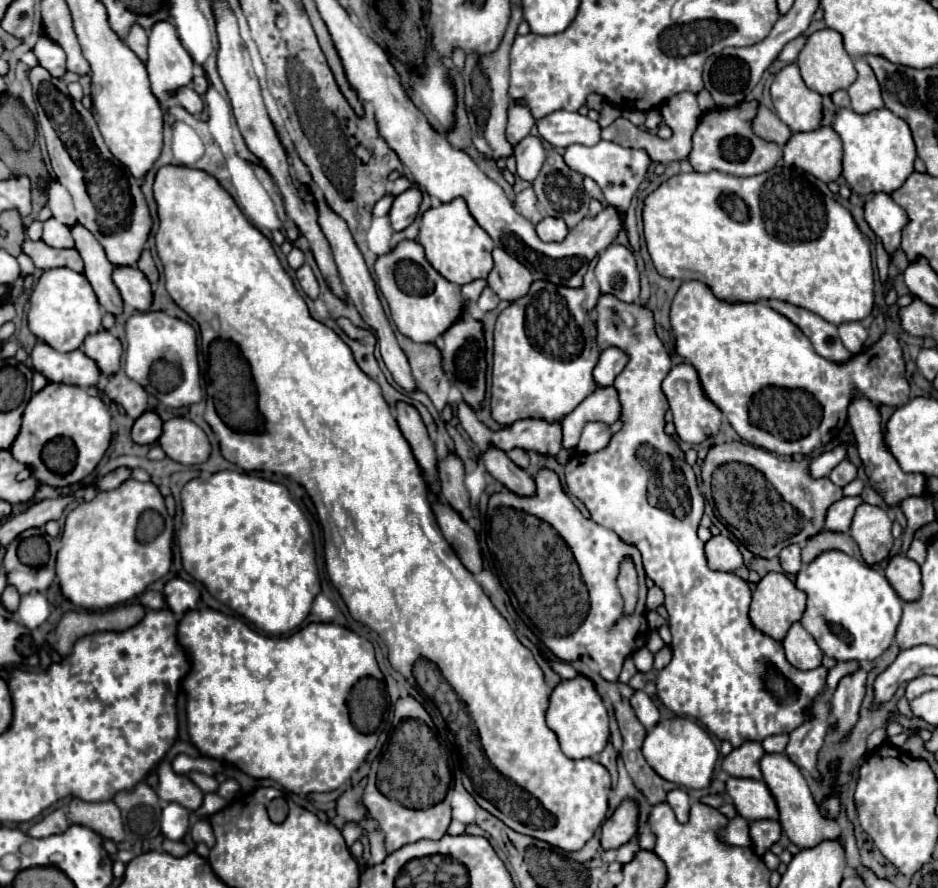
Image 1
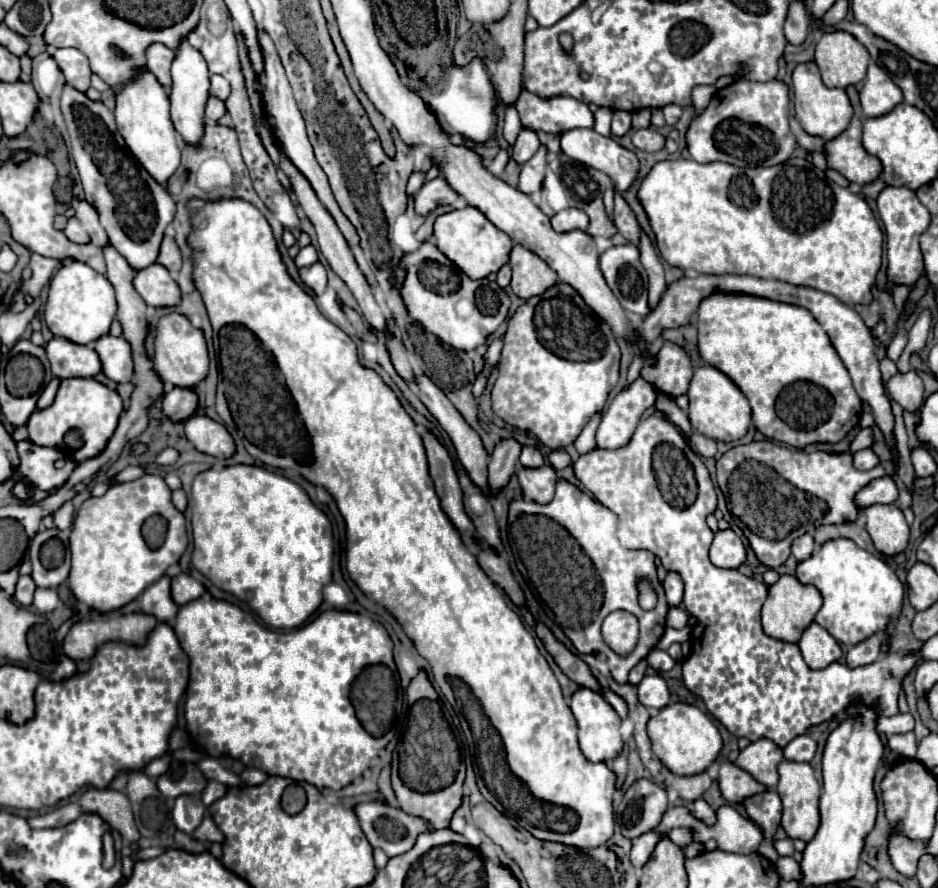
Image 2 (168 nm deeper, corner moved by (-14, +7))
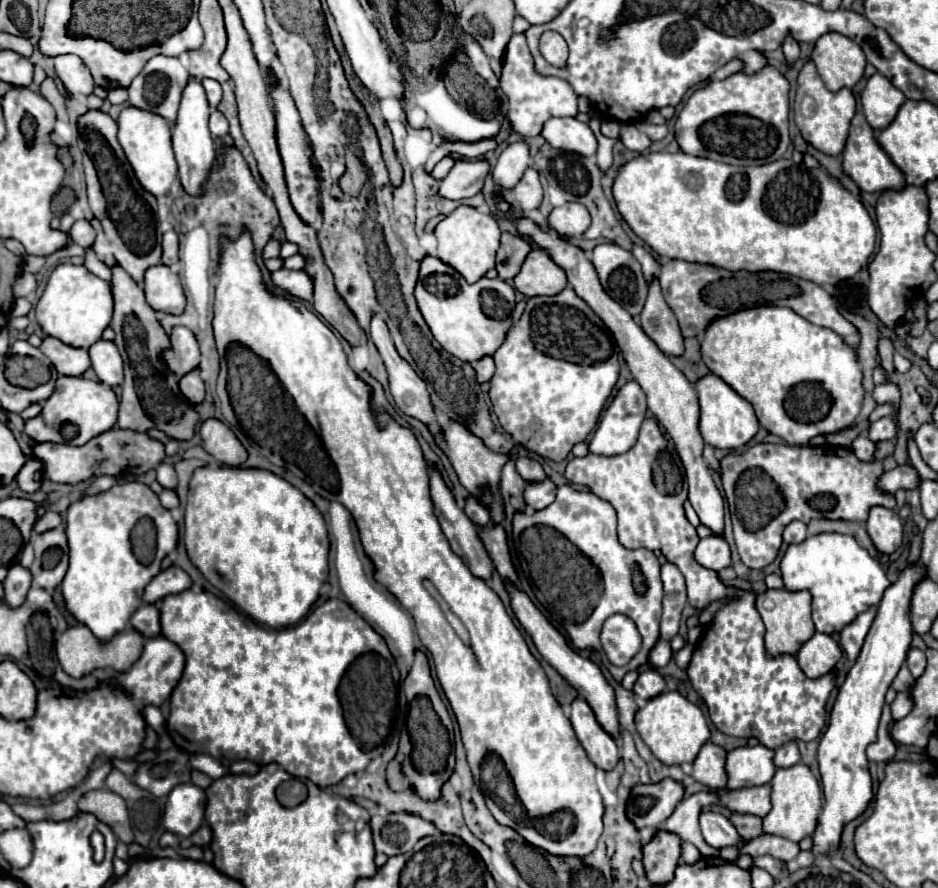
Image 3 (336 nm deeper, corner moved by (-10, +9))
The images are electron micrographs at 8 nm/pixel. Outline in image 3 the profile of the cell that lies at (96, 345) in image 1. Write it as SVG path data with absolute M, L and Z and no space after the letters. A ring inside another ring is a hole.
M100 339L88 351L92 359L92 369L96 371L102 383L114 387L124 381L124 361L114 341Z

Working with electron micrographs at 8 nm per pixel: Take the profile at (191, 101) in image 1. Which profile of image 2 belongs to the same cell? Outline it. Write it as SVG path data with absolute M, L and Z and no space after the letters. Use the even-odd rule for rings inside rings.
M210 97L208 103L206 103L206 123L214 125L218 123L226 113L226 107L224 107L224 101L216 99L216 97Z

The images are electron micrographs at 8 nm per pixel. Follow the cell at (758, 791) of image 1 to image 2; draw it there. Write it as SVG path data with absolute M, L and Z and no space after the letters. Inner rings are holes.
M718 757L718 787L720 787L720 793L724 795L724 799L728 803L736 803L750 797L750 795L756 795L758 791L764 791L766 787L760 785L750 773L742 771L740 767L736 767L734 763L730 763L726 757Z

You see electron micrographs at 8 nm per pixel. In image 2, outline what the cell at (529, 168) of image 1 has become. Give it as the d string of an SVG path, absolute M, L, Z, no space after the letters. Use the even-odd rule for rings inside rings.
M540 147L538 153L528 163L522 165L518 189L526 195L540 191L544 181L544 171L546 171L546 147Z

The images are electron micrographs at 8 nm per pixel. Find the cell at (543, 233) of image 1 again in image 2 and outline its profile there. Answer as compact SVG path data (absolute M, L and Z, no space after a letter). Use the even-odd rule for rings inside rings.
M566 209L566 211L560 211L560 213L556 213L552 217L552 227L558 233L566 233L566 231L574 231L574 229L586 231L588 219L586 219L586 213L584 211Z

